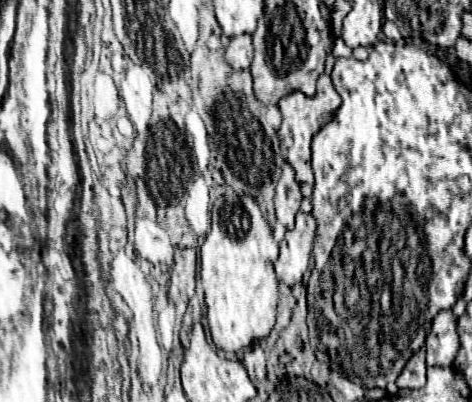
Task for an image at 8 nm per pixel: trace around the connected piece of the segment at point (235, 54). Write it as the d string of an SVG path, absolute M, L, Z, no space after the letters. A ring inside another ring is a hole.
M236 36L230 38L230 44L226 46L226 62L234 70L248 70L254 58L254 46L250 36Z

